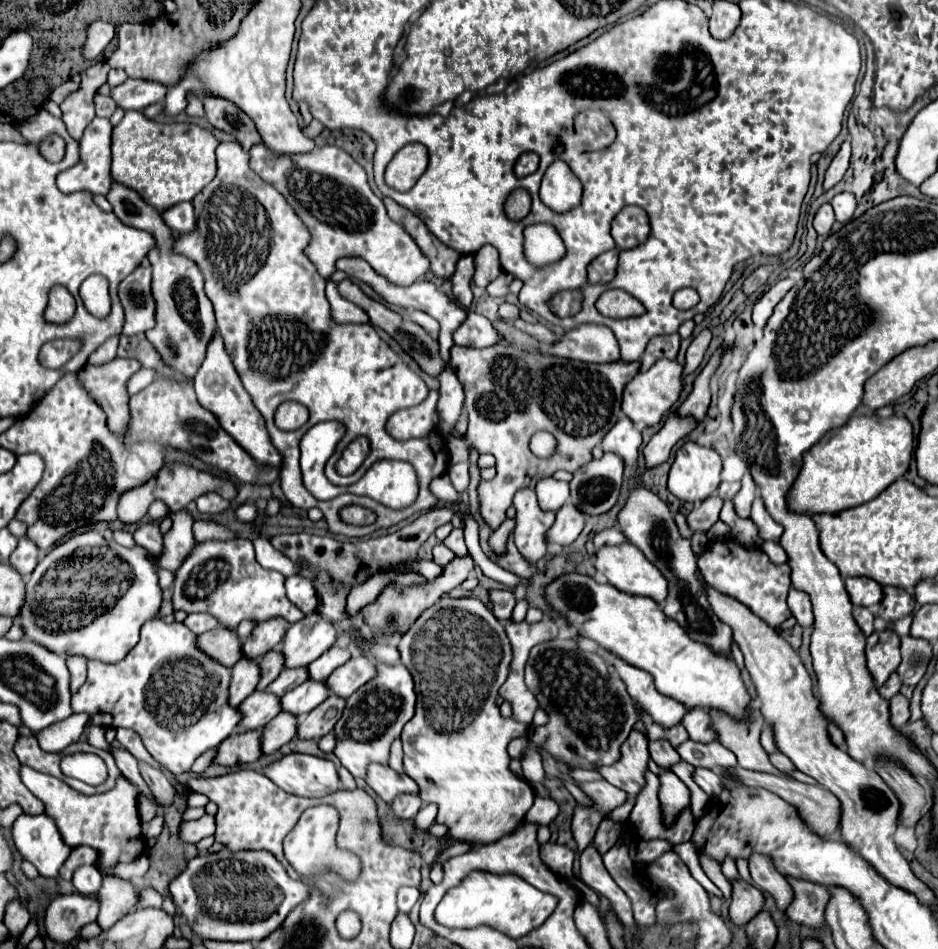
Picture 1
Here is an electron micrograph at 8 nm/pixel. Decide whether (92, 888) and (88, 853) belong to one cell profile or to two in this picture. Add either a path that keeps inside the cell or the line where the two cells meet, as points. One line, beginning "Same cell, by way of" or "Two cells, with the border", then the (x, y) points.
Two cells, with the border (71, 881), (73, 879), (73, 874), (75, 873), (75, 870), (77, 868), (80, 868), (82, 865), (95, 865)

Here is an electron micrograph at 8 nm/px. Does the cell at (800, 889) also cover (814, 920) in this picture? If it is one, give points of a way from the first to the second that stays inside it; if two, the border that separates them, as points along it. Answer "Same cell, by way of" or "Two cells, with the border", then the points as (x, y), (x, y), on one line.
Same cell, by way of (804, 905)

